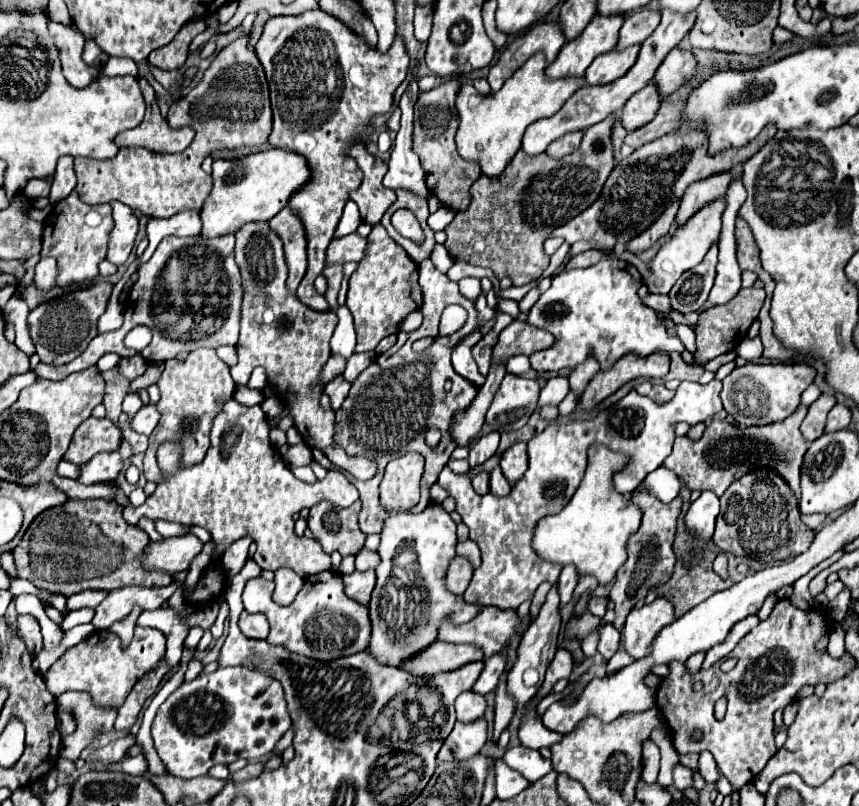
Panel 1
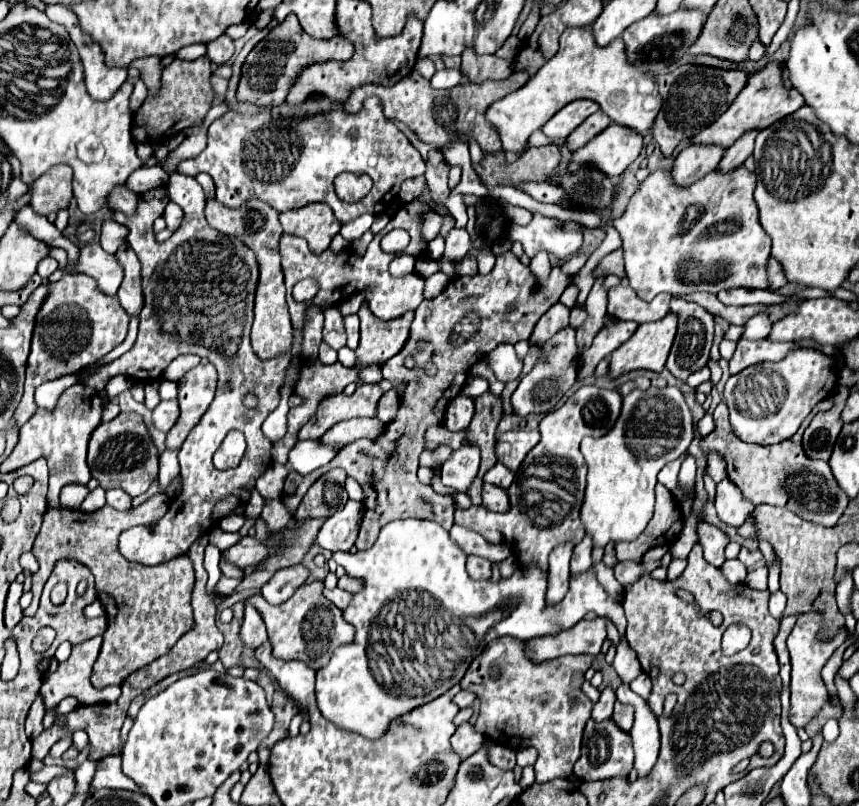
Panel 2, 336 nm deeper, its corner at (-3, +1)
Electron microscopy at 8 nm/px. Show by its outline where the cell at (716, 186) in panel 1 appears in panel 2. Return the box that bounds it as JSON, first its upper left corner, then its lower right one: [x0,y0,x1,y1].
[719,131,757,171]

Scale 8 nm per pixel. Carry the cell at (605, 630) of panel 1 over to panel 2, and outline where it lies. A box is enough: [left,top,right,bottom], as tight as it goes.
[593,685,617,721]

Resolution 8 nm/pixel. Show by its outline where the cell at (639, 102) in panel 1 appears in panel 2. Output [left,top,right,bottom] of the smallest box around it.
[569,123,643,177]

